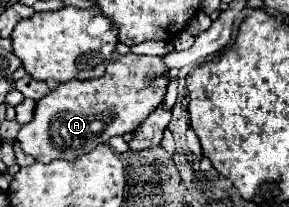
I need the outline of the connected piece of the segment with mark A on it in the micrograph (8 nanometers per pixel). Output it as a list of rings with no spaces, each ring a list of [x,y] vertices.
[[[114,52],[102,78],[68,80],[40,98],[32,120],[20,128],[16,140],[26,154],[42,164],[56,158],[74,160],[80,154],[88,154],[98,144],[108,142],[112,136],[134,132],[162,102],[168,82],[170,76],[164,56],[136,56],[132,52],[122,56]]]

